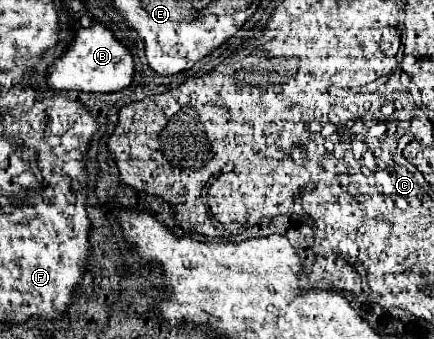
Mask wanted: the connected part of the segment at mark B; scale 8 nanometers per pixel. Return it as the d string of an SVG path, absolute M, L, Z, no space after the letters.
M101 23L91 27L79 27L73 31L73 39L61 57L57 57L47 69L47 83L57 91L119 91L133 79L133 59L127 49L113 37L113 33Z

